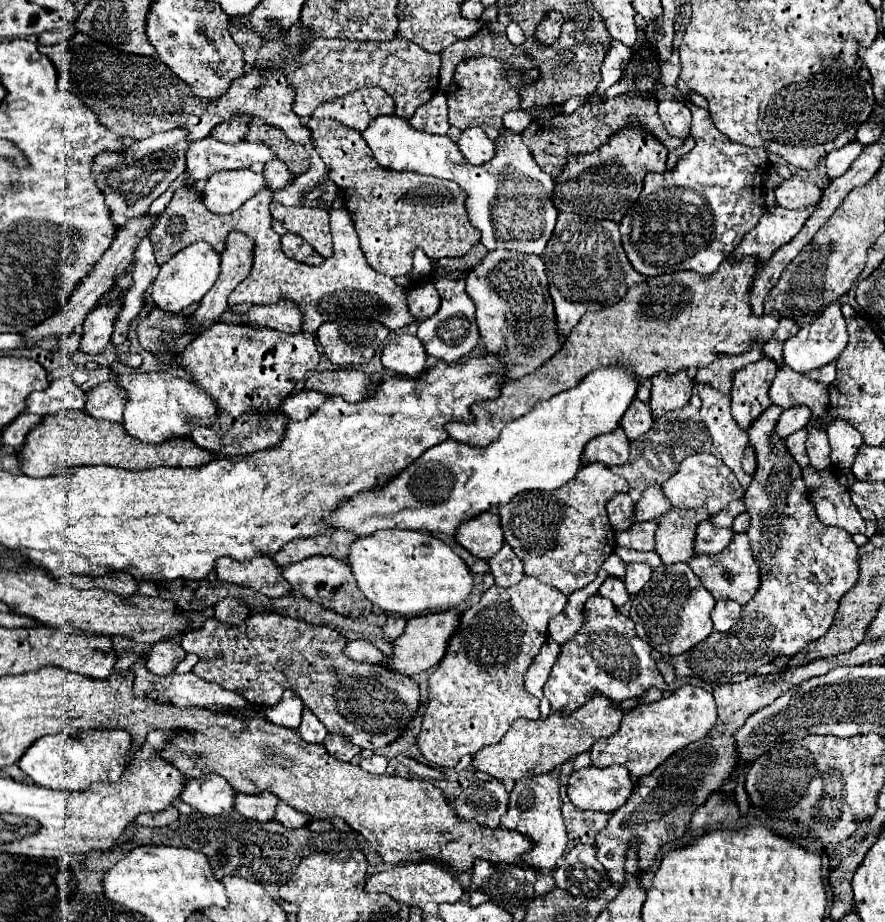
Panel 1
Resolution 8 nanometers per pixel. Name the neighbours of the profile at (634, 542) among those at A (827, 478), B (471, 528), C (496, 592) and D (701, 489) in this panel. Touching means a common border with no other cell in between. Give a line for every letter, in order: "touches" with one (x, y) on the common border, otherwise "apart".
A: apart
B: apart
C: apart
D: apart

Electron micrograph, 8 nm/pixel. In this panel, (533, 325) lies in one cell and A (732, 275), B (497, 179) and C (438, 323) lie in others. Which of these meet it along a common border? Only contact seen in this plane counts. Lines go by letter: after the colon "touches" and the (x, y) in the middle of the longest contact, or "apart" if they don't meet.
A: touches (538, 367)
B: touches (516, 251)
C: touches (474, 311)

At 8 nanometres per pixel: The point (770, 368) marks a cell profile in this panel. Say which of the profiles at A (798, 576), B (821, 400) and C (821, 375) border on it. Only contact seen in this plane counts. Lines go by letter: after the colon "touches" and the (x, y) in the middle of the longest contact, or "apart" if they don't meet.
A: touches (757, 417)
B: touches (770, 385)
C: apart

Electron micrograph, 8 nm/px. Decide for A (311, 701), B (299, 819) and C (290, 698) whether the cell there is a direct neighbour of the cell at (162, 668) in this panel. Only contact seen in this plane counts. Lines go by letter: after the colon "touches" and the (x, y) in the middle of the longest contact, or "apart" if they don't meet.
A: touches (181, 646)
B: apart
C: apart

